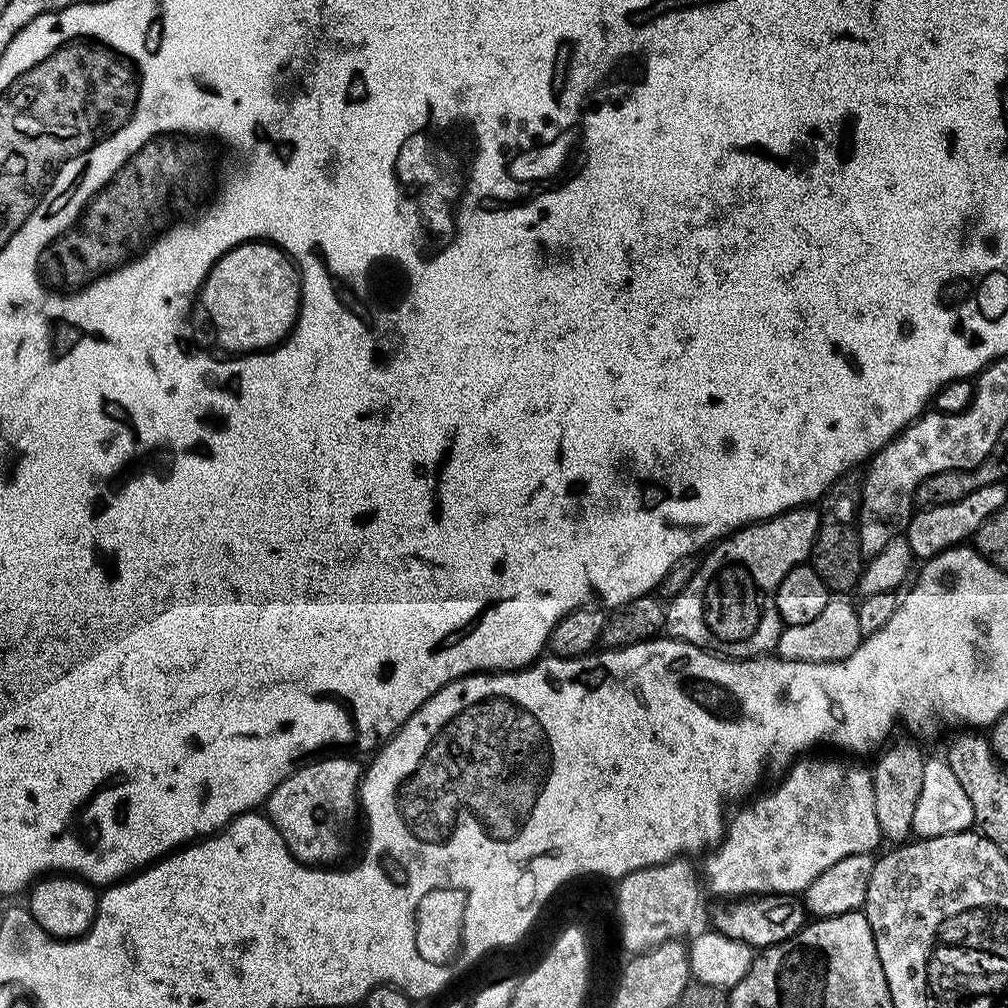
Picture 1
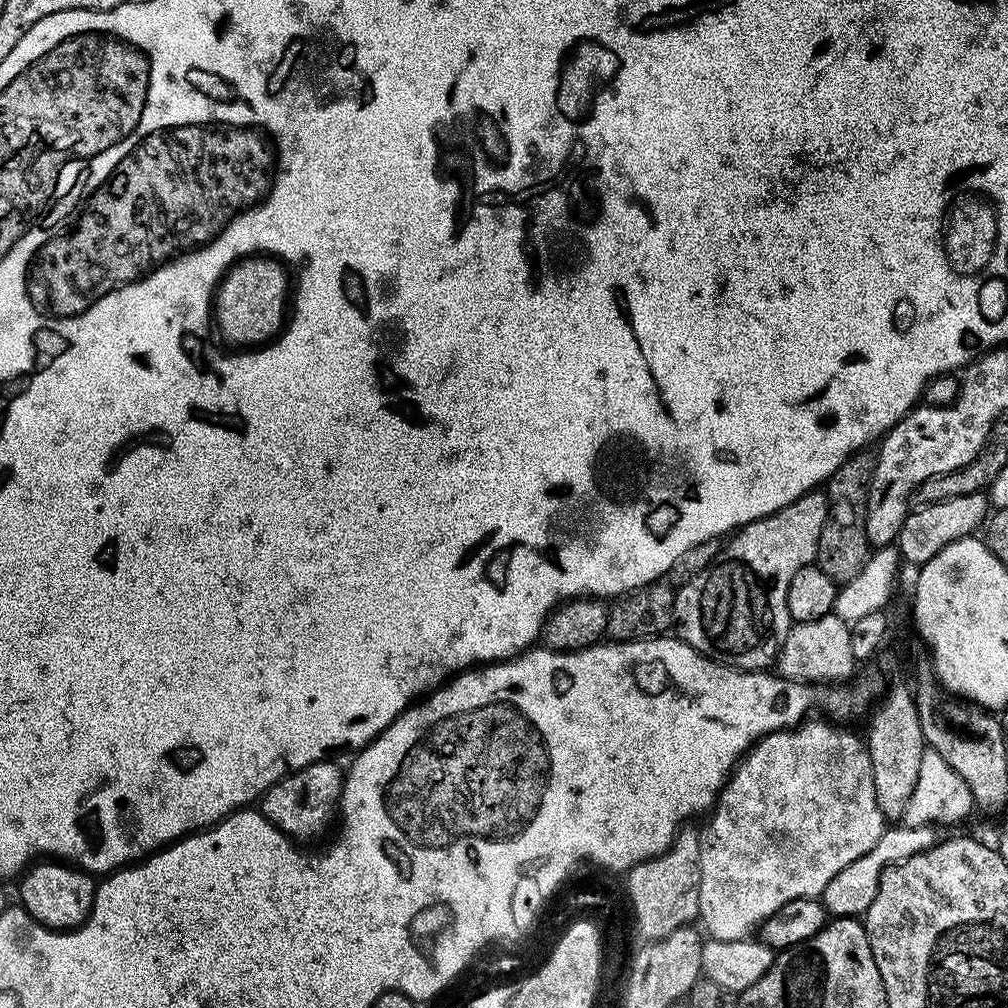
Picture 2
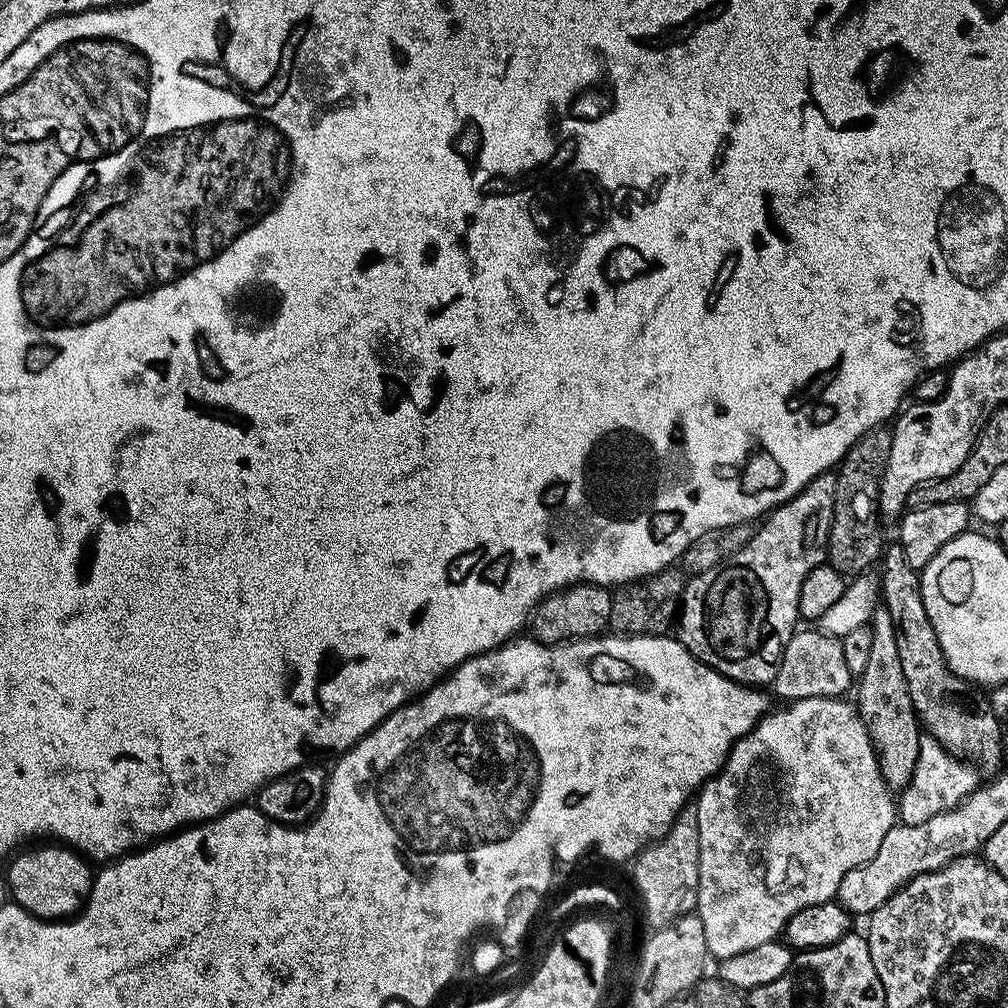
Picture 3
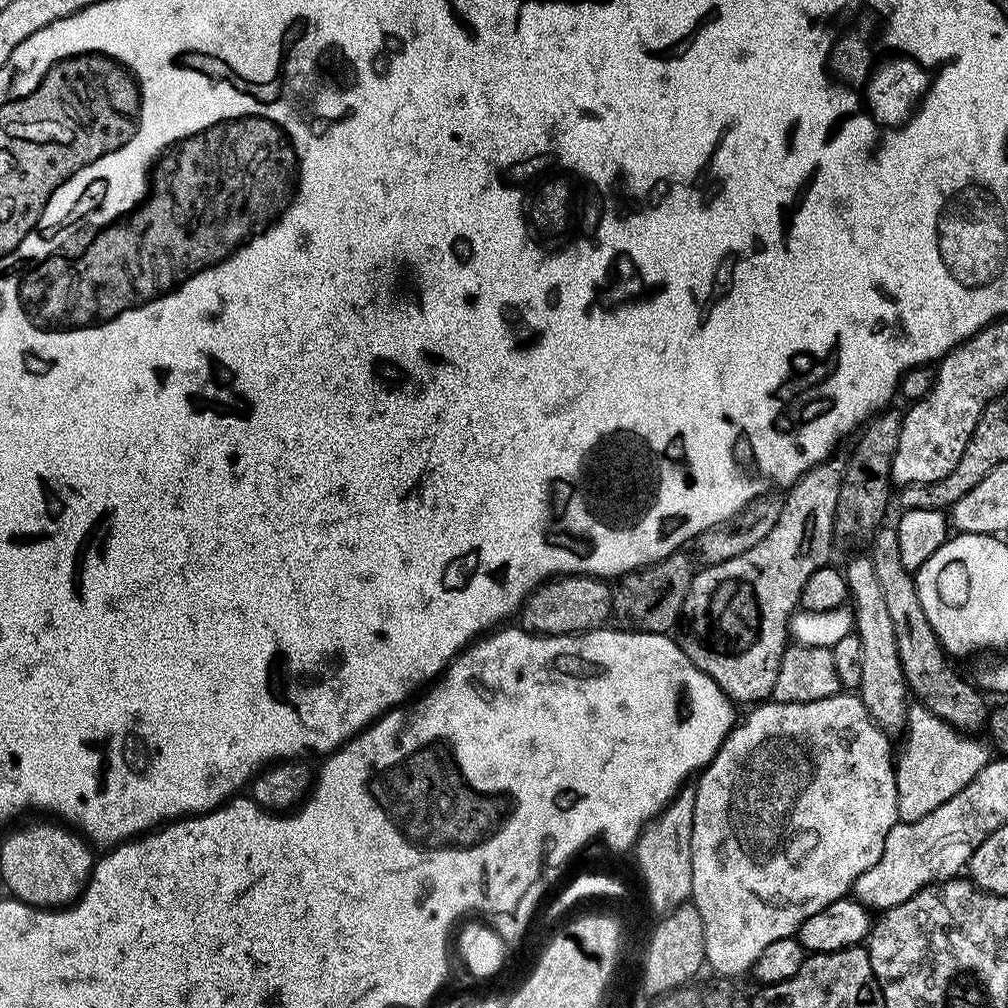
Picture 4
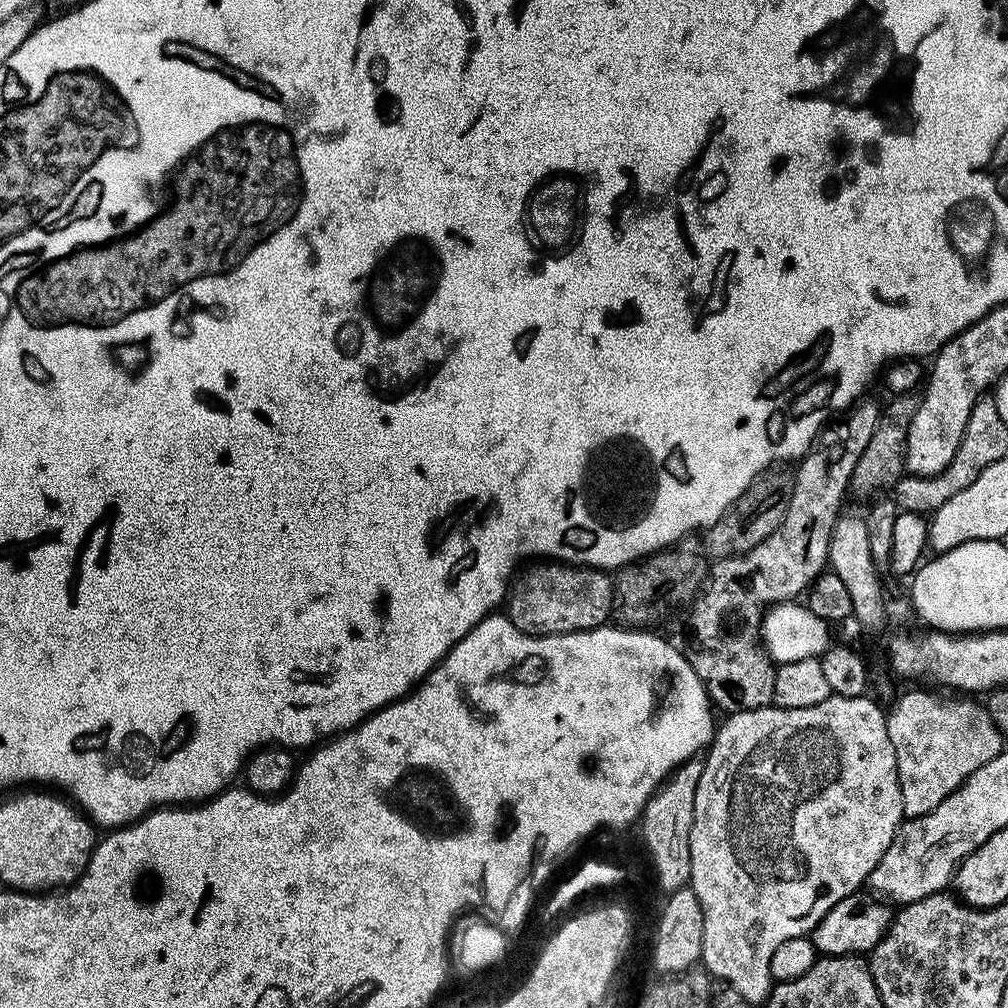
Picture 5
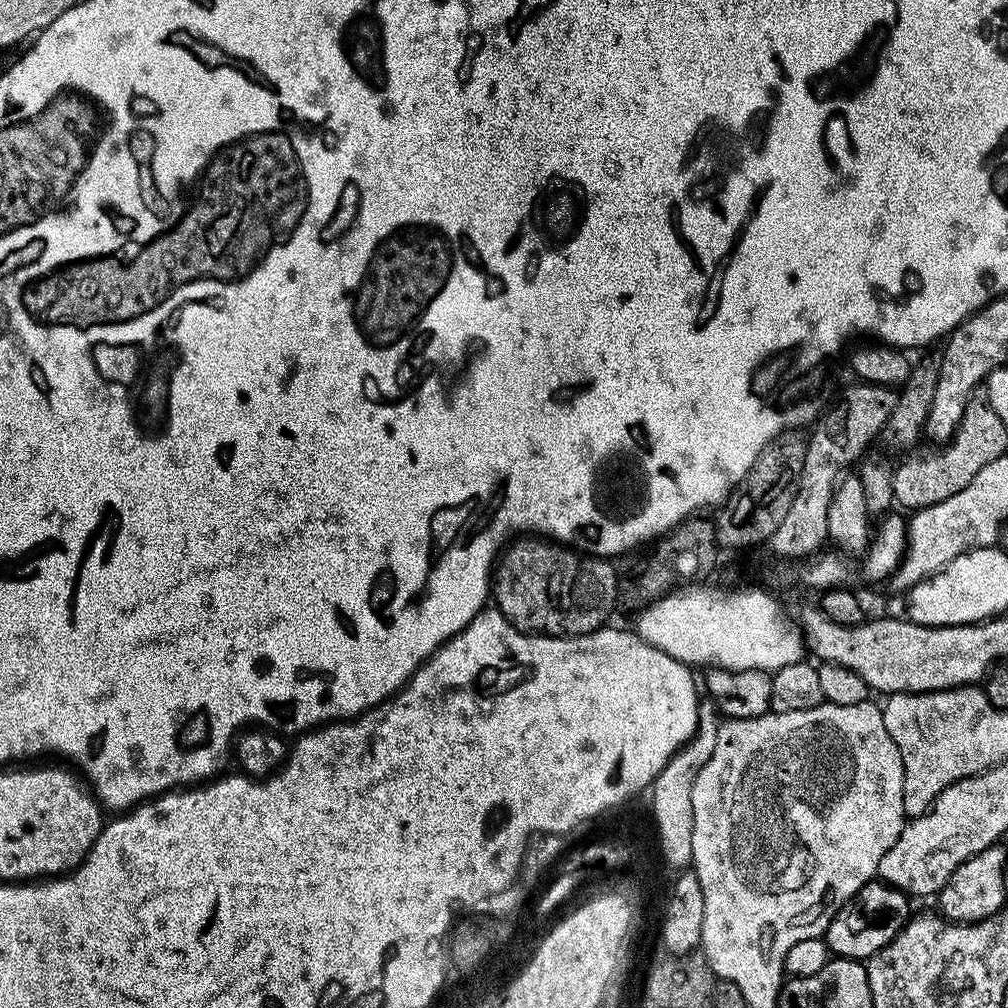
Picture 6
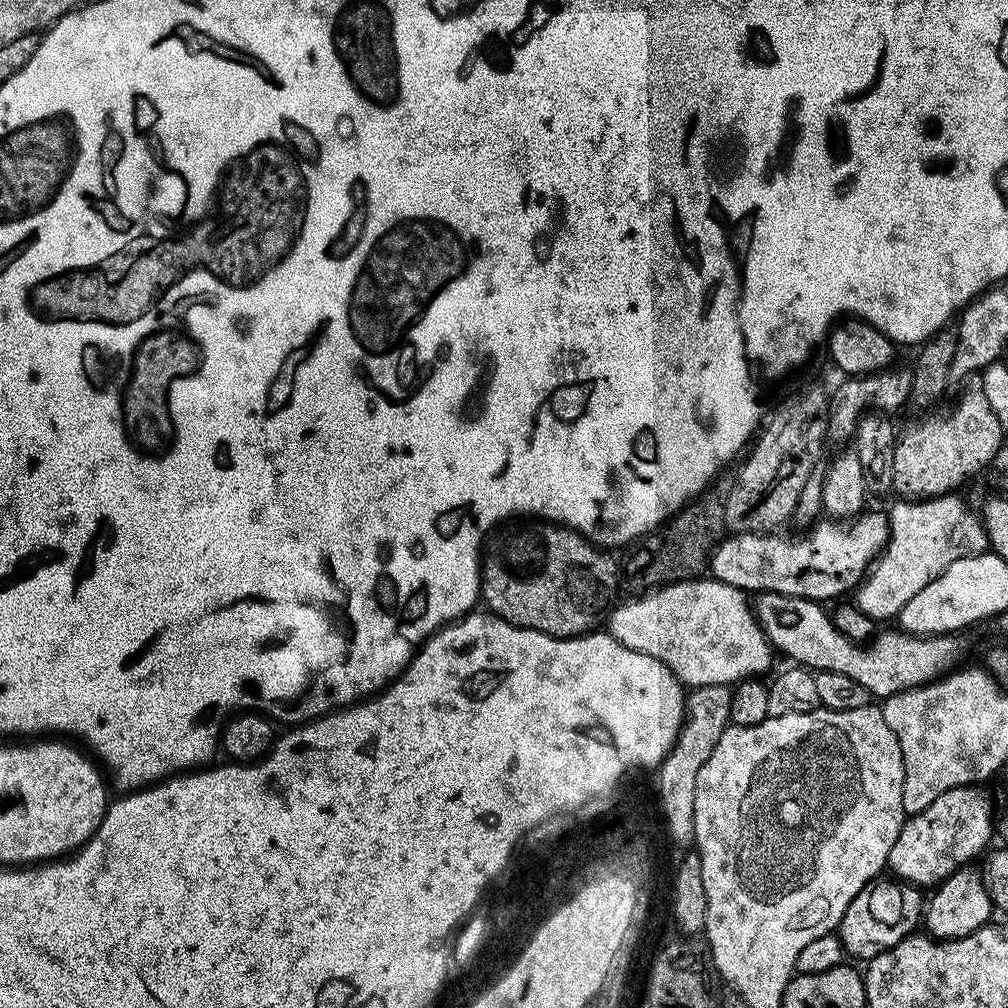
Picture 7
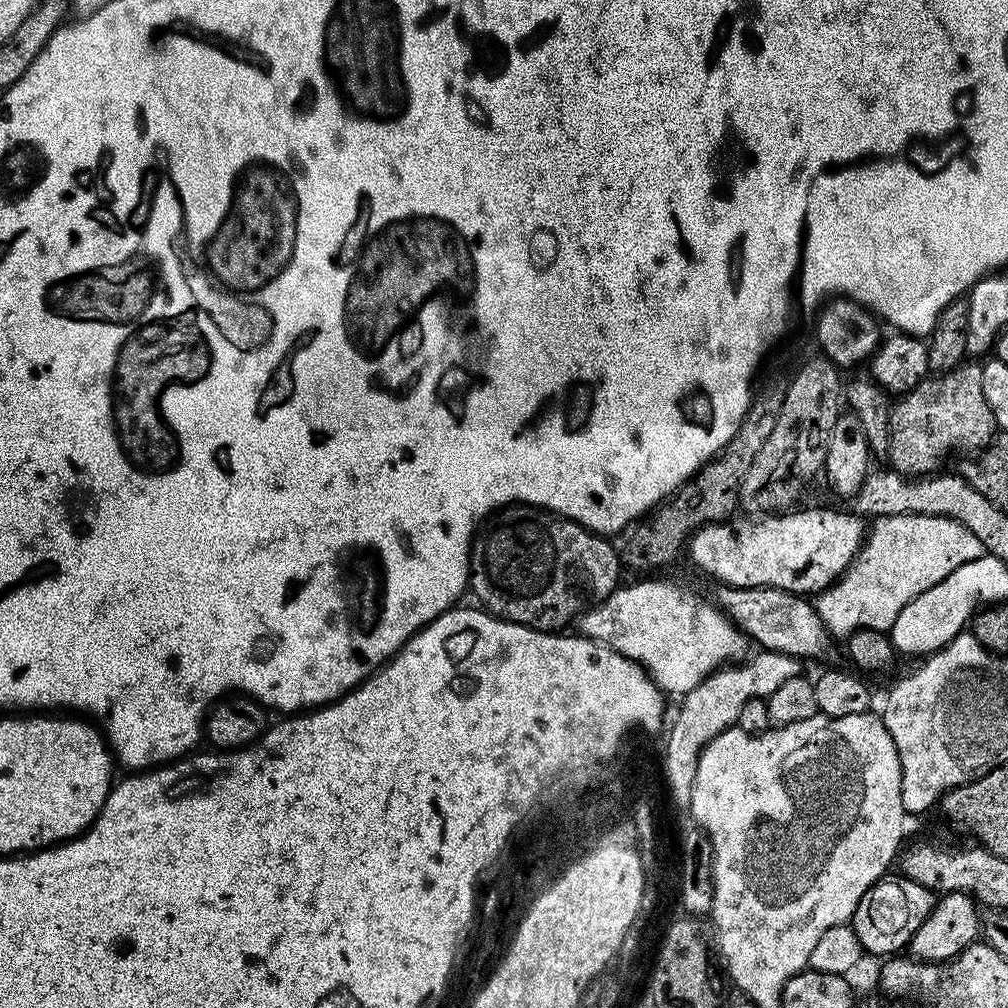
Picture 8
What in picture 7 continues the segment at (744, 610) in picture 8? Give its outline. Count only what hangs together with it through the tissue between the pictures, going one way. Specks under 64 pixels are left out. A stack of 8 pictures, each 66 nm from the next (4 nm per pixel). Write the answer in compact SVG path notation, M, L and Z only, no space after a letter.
M762 592L755 597L754 611L760 628L777 653L789 656L789 661L809 670L846 675L866 689L869 697L887 698L911 688L921 688L933 680L947 676L961 663L964 648L960 636L913 636L910 632L877 631L871 640L857 642L846 638L834 626L831 615L824 612L823 603L801 596L783 596L777 592Z

